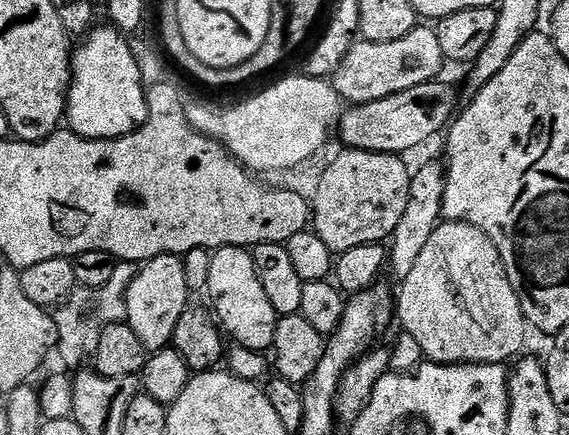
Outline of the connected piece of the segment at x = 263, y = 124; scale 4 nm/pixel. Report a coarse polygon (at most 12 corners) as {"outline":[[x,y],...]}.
{"outline":[[307,73],[190,125],[249,171],[300,167],[333,134],[342,100]]}

